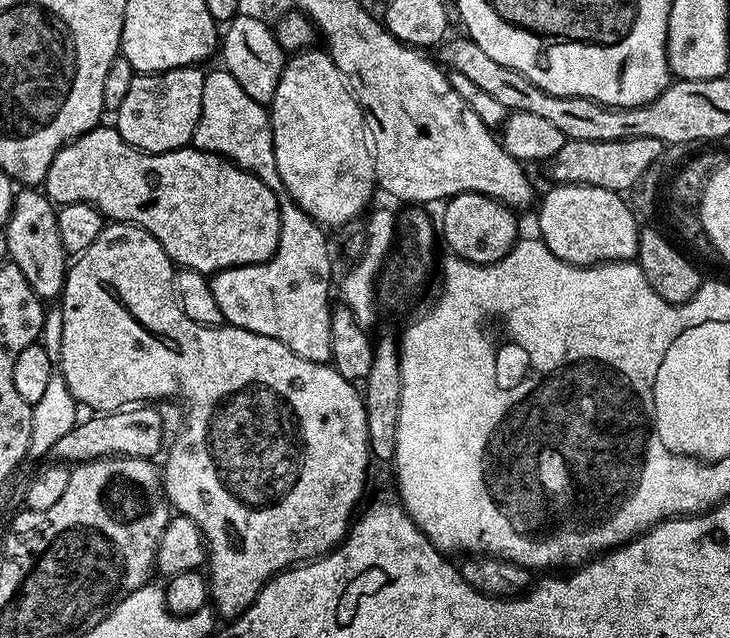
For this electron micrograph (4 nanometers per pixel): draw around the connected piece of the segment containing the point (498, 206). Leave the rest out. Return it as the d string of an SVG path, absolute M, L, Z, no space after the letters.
M463 192L451 197L444 206L442 240L448 243L453 257L469 260L471 264L497 264L516 244L517 213L499 200L477 192Z

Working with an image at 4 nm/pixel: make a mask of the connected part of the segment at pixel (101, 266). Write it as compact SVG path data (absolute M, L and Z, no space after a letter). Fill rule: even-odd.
M105 223L103 230L98 234L98 238L94 238L94 242L85 252L79 253L77 260L80 261L77 264L75 261L69 267L68 274L64 278L64 291L62 293L64 309L60 312L59 375L64 377L66 386L70 390L72 397L75 398L77 405L84 407L85 404L86 407L92 408L88 410L96 414L101 412L119 412L120 409L135 405L137 402L181 400L184 403L184 408L188 411L188 421L185 422L184 429L180 432L180 437L173 442L172 449L170 449L171 444L167 449L167 452L169 451L168 461L162 464L162 491L169 505L179 515L189 516L197 527L200 528L208 551L206 579L210 593L210 604L217 617L231 622L243 614L256 601L256 595L263 590L265 584L276 573L285 571L289 565L296 566L313 558L327 556L344 539L345 536L340 533L340 528L350 527L350 517L357 511L356 503L359 502L360 495L364 492L364 483L368 480L368 444L370 445L370 437L368 434L368 415L364 409L363 395L358 391L357 385L353 381L342 378L342 374L338 374L335 367L328 364L310 362L301 356L293 356L291 350L285 348L282 342L266 340L262 334L242 332L231 326L225 328L207 328L204 324L199 324L190 318L186 318L184 312L180 309L180 301L177 300L174 291L174 265L172 261L168 259L166 250L162 250L160 243L147 230L138 227L136 224ZM304 396L310 396L312 404L306 410L294 414L300 408ZM290 418L294 418L296 426L302 430L302 446L304 446L302 474L298 477L298 482L294 482L293 487L290 486L290 478L297 478L297 476L294 476L290 470L286 470L280 462L270 460L270 456L274 456L282 448L282 426ZM207 448L212 451L212 456L216 459L216 468L220 471L221 478L228 483L229 490L238 499L245 500L248 504L272 504L275 501L277 504L272 504L269 508L247 508L244 504L212 504L212 476L210 473L204 472L204 467L208 464L208 456L204 453ZM282 490L287 490L288 492L283 497ZM288 508L292 508L292 516L304 516L304 520L312 520L312 524L308 524L308 528L304 528L304 536L300 536L300 528L292 528L292 532L296 532L296 536L288 536L288 528L284 528L284 524L288 524Z

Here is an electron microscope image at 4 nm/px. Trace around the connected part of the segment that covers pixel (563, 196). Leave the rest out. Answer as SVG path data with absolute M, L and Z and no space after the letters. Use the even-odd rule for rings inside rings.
M557 183L540 204L539 239L562 262L591 266L637 259L641 225L621 193L598 186Z

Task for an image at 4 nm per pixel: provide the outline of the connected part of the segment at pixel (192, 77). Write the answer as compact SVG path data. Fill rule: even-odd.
M199 67L133 75L130 91L114 114L114 127L127 144L142 152L173 152L191 141L202 110L205 73Z

